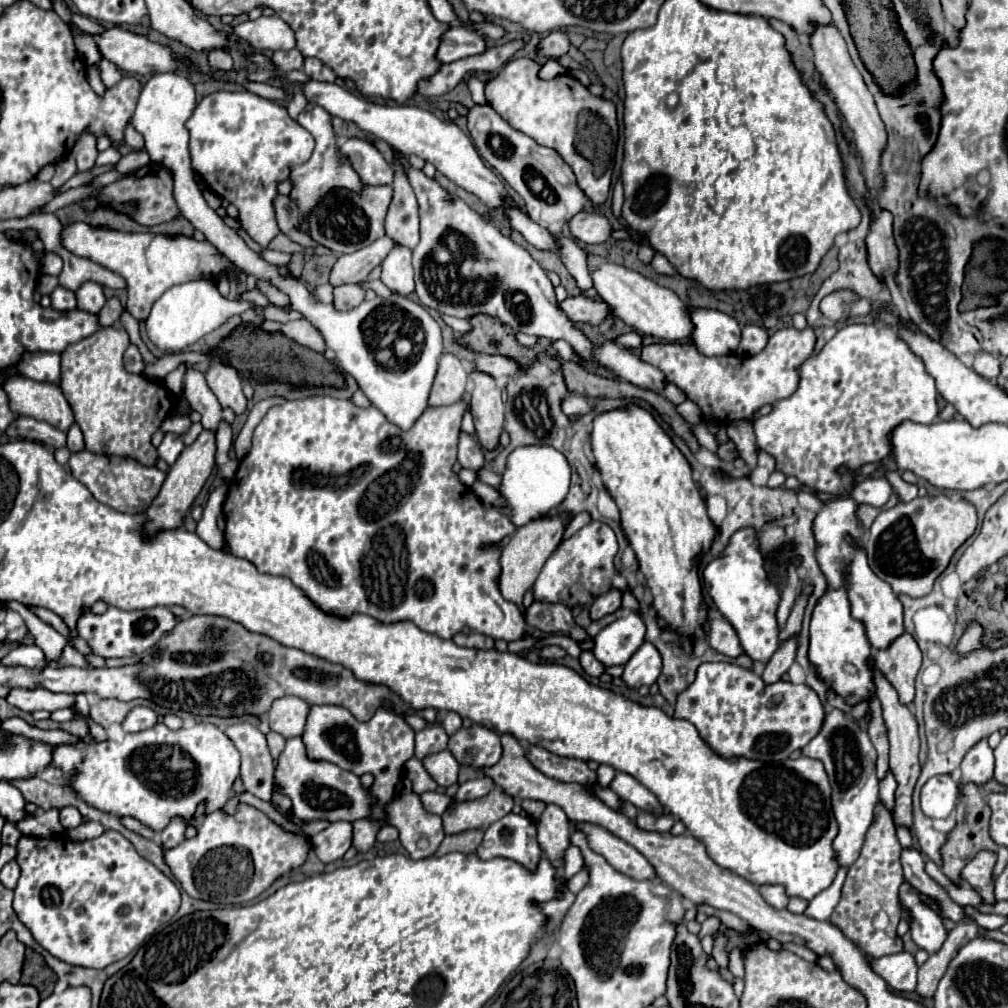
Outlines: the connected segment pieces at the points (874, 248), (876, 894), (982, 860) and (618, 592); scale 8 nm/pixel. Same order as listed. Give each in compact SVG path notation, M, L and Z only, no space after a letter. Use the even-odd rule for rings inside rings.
M884 210L872 220L866 246L868 246L868 262L872 272L876 272L876 276L884 276L884 272L894 276L898 270L898 250L892 236L890 212Z
M882 802L876 806L874 814L876 814L876 820L872 822L870 830L866 832L866 840L864 840L860 858L850 866L848 878L842 888L842 898L840 898L838 906L834 908L830 922L834 926L838 926L844 932L844 936L850 938L860 950L868 952L874 958L880 958L880 956L902 952L902 938L898 938L896 926L902 918L902 910L900 910L900 902L898 902L898 886L902 884L904 876L902 876L902 866L900 866L902 846L896 838L892 816L884 808ZM880 910L884 910L890 918L890 924L886 926L886 930L876 930L872 926L872 918Z
M982 850L978 852L960 872L960 878L984 900L984 904L994 904L994 866L996 852Z
M612 588L608 594L600 596L600 598L592 604L592 608L590 608L592 620L598 620L598 618L602 618L602 616L606 616L606 614L616 612L616 610L620 608L620 604L622 604L622 594L624 594L624 588Z

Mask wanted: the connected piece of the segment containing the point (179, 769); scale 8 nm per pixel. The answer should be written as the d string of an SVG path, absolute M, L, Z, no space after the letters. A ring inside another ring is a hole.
M160 722L148 730L126 734L122 742L56 746L52 764L64 772L68 786L90 806L114 816L132 816L160 832L174 816L196 824L192 814L200 800L208 802L206 814L222 808L240 774L240 752L214 724L198 722L194 728L170 730Z

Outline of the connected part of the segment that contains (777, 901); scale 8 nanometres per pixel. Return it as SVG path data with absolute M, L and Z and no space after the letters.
M758 886L758 892L760 896L776 910L782 910L786 908L786 902L788 902L788 896L784 892L782 886Z

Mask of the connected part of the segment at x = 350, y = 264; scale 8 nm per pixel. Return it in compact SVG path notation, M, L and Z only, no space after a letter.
M382 236L380 240L372 242L370 246L352 252L352 254L344 254L338 258L338 262L332 268L330 274L330 284L332 286L340 286L340 284L350 284L350 282L364 282L368 278L368 274L382 264L382 260L390 254L392 248L396 248L398 244L390 238L390 236Z

